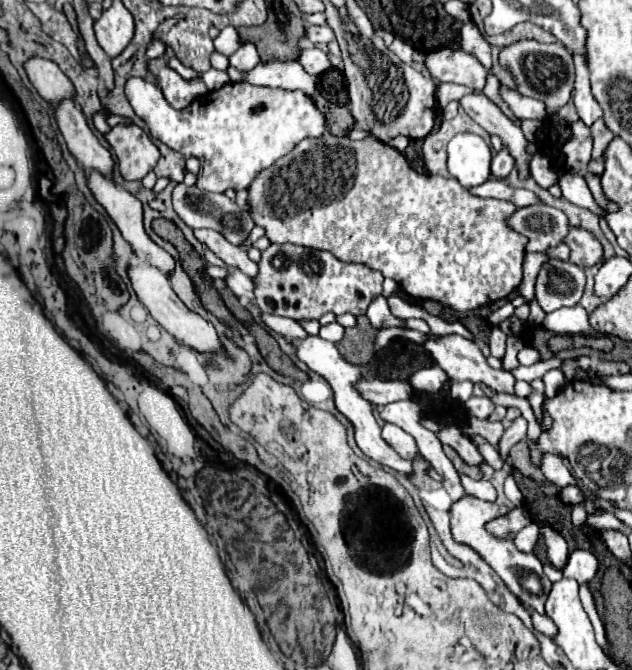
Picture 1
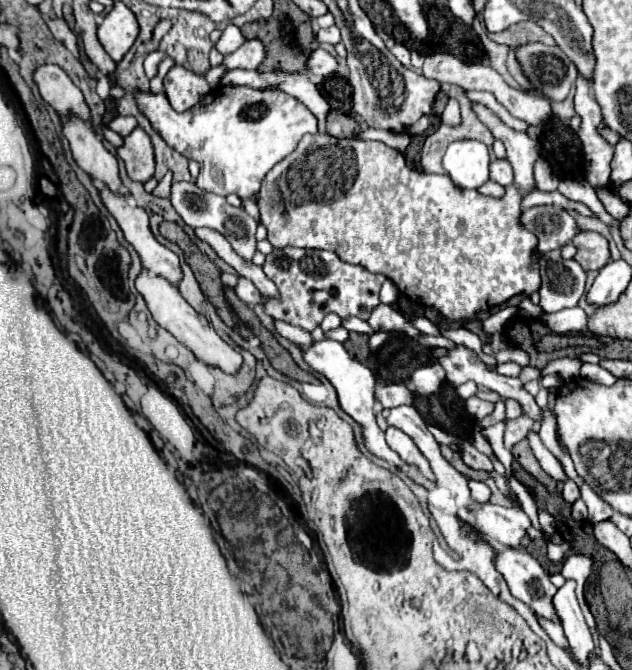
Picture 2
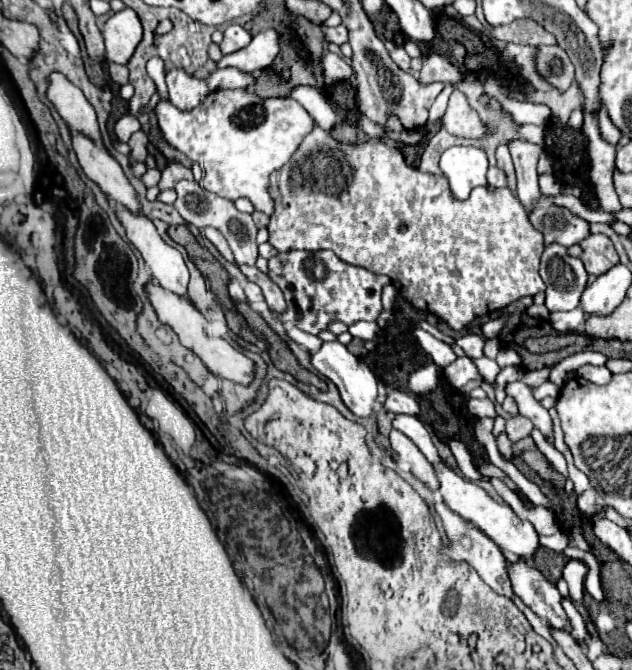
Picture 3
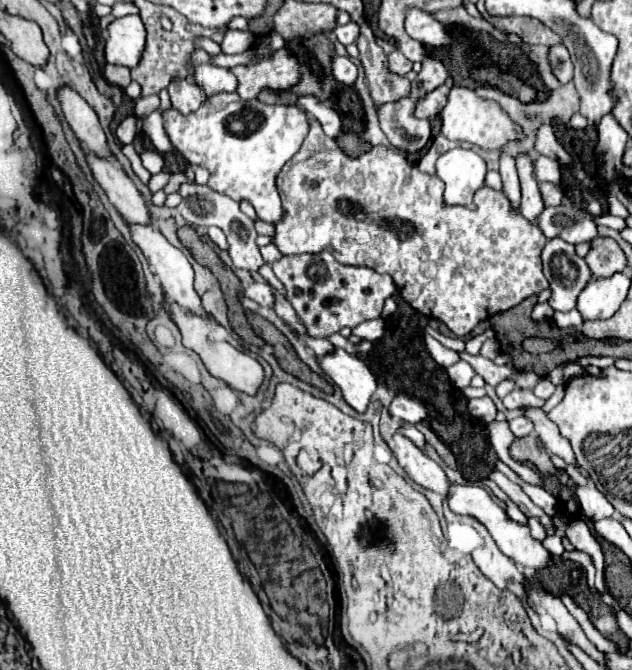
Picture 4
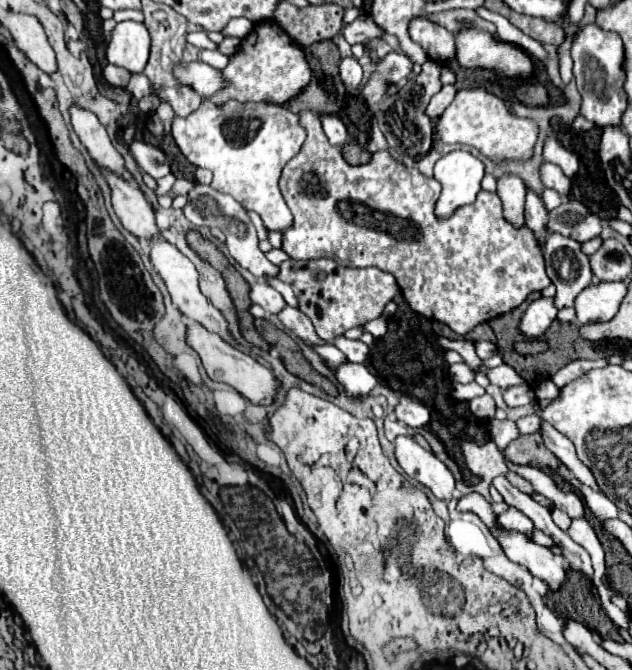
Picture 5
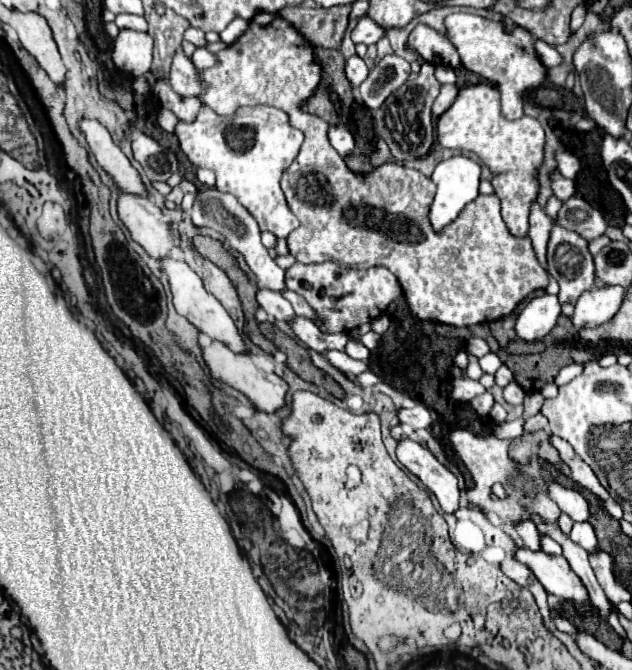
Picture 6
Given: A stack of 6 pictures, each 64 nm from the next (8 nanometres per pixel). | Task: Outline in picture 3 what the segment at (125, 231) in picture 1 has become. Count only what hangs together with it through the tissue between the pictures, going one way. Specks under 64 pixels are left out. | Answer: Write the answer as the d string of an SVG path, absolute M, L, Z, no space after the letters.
M118 208L118 210L116 210L116 216L118 216L120 222L124 224L128 240L140 250L140 254L142 254L146 266L150 268L152 276L160 282L160 286L162 286L164 290L168 290L168 292L172 292L172 294L176 294L176 296L188 300L188 280L190 280L190 272L188 272L188 266L186 266L184 256L180 254L180 250L176 250L174 246L166 244L166 242L162 240L162 236L158 234L158 230L154 228L154 224L152 224L146 216L132 216L132 214L130 214L128 210L124 210L124 208Z

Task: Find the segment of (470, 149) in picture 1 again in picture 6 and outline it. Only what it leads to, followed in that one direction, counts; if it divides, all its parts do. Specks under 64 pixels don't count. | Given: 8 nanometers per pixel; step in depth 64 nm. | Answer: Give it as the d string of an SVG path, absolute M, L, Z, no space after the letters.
M452 156L434 168L432 182L436 184L436 196L428 218L434 232L440 232L478 196L480 166L470 158Z

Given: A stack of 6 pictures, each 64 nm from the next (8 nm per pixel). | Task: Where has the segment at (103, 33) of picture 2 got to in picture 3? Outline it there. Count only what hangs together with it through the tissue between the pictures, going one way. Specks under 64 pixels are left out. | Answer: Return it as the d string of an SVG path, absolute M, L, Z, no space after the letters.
M130 8L118 14L112 14L104 24L104 42L106 42L108 62L128 64L140 40L142 40L142 24L136 12Z

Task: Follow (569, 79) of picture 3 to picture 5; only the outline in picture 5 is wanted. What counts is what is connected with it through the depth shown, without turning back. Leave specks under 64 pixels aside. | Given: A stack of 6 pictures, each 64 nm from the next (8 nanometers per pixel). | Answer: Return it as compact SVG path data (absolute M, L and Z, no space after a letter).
M566 40L560 46L560 74L564 84L568 84L572 80L572 58L570 58L570 42Z

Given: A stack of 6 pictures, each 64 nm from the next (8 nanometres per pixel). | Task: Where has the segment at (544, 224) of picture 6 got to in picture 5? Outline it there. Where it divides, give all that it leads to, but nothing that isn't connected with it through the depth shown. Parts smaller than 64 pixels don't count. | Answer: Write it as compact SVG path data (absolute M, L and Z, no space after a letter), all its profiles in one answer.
M528 190L526 196L526 226L534 232L540 246L544 246L548 236L548 210L544 208L540 196L536 196L532 190Z

